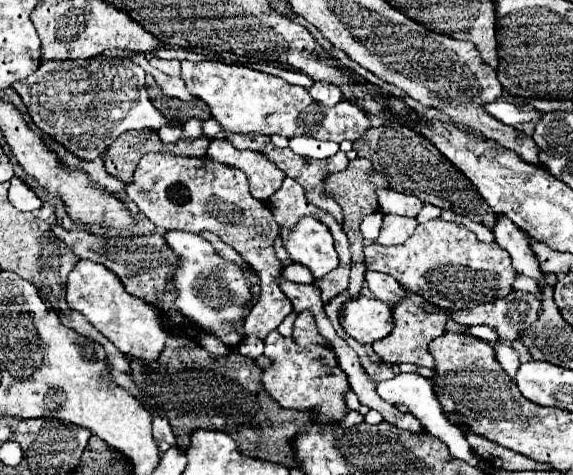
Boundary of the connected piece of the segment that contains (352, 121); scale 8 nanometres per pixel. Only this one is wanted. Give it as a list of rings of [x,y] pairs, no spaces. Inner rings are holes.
[[[183,60],[181,78],[193,96],[203,98],[209,104],[213,118],[227,132],[259,132],[267,136],[279,134],[283,138],[311,136],[317,140],[333,140],[339,144],[343,140],[357,140],[371,128],[371,120],[367,118],[367,114],[353,102],[341,100],[339,104],[327,108],[311,100],[307,88],[287,84],[277,76],[263,74],[247,66],[211,60]]]

